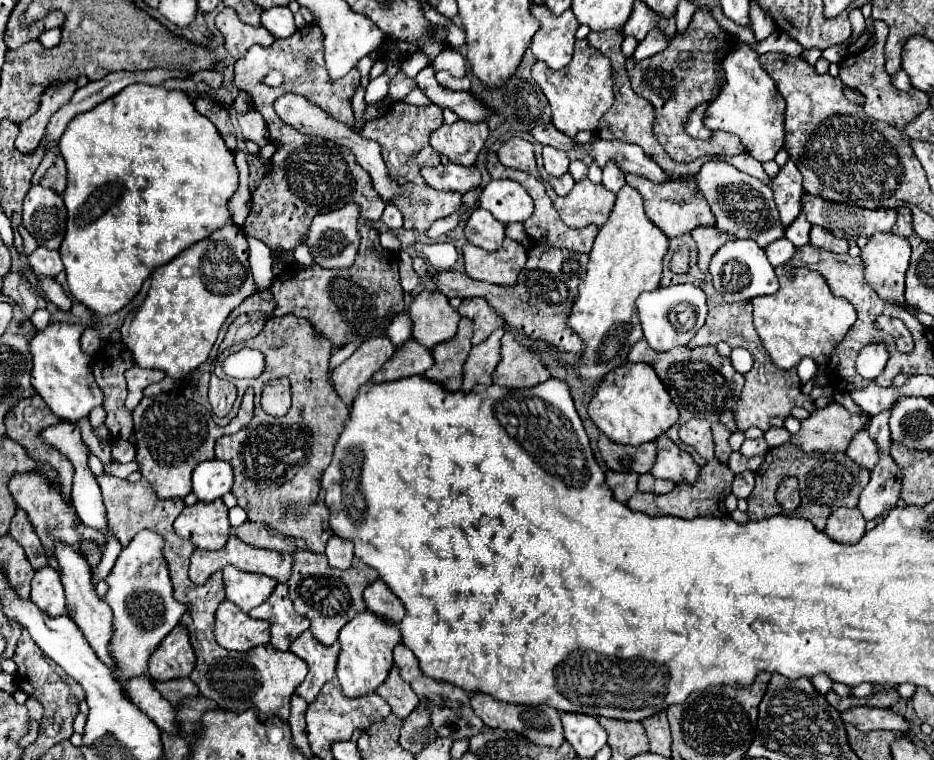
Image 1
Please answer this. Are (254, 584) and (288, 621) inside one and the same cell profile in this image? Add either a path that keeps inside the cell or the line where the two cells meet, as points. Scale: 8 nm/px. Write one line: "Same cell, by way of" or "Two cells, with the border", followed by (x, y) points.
Two cells, with the border (249, 614), (253, 608), (258, 607), (258, 605), (261, 605), (270, 598), (279, 582)

